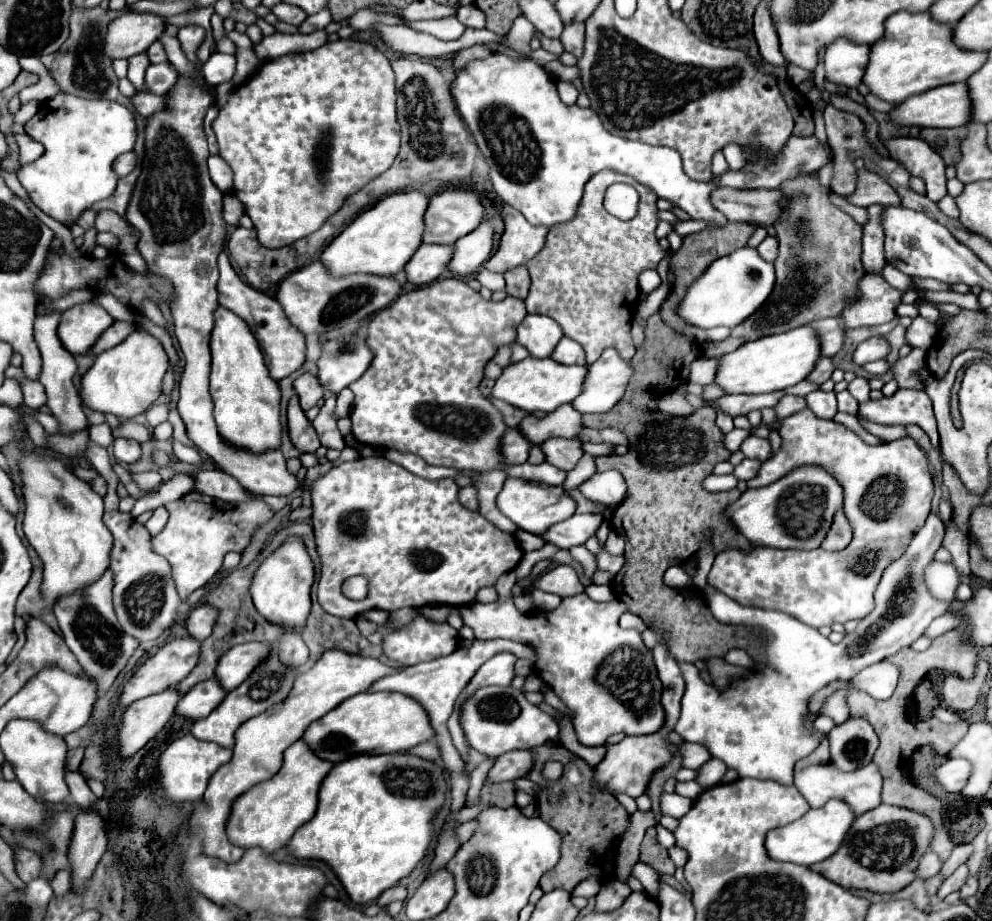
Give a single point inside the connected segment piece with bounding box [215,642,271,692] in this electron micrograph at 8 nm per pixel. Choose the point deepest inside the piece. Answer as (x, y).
(235, 665)

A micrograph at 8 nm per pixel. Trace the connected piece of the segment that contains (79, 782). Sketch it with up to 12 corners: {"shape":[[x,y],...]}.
{"shape":[[65,768],[71,800],[79,808],[93,808],[95,794],[79,772]]}

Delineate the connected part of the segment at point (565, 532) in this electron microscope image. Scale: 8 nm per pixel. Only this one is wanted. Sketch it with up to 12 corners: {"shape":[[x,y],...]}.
{"shape":[[575,514],[549,528],[545,542],[585,544],[603,516]]}

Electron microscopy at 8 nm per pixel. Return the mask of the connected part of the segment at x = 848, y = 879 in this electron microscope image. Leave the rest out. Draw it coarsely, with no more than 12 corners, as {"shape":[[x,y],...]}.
{"shape":[[881,804],[811,870],[895,894],[915,880],[933,824]]}

